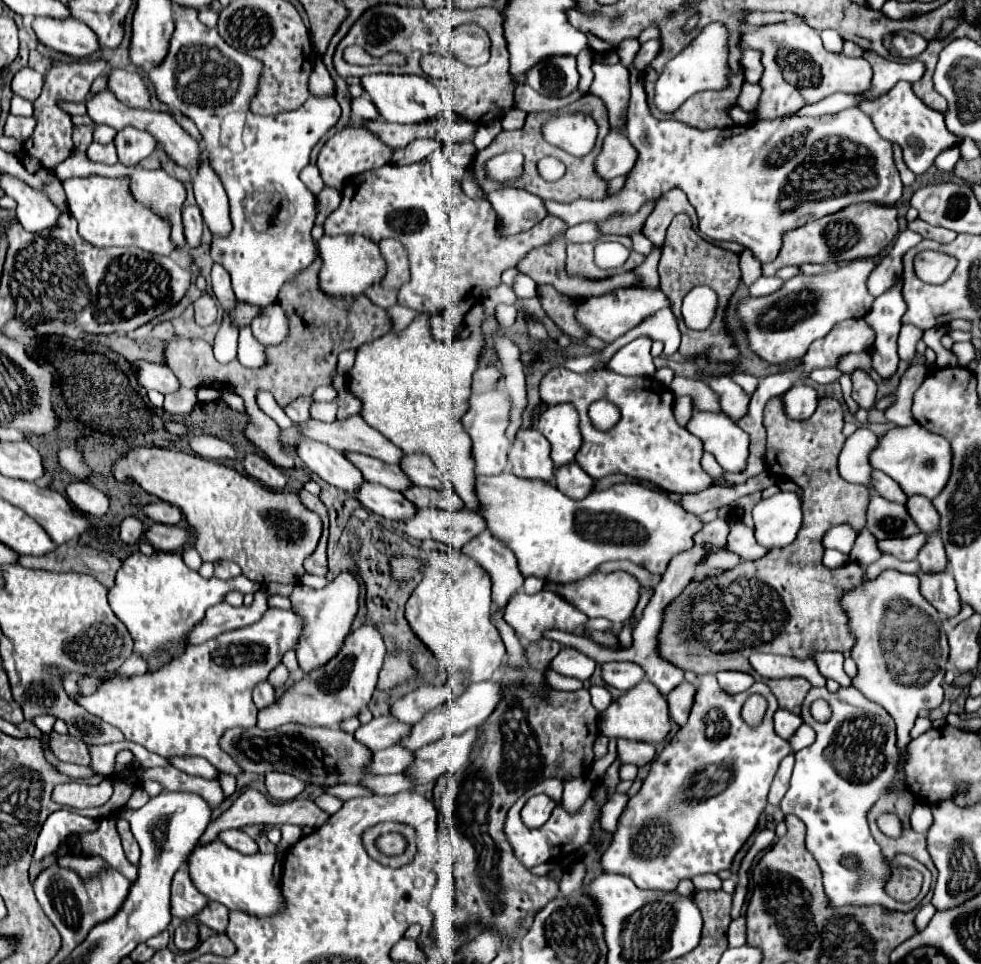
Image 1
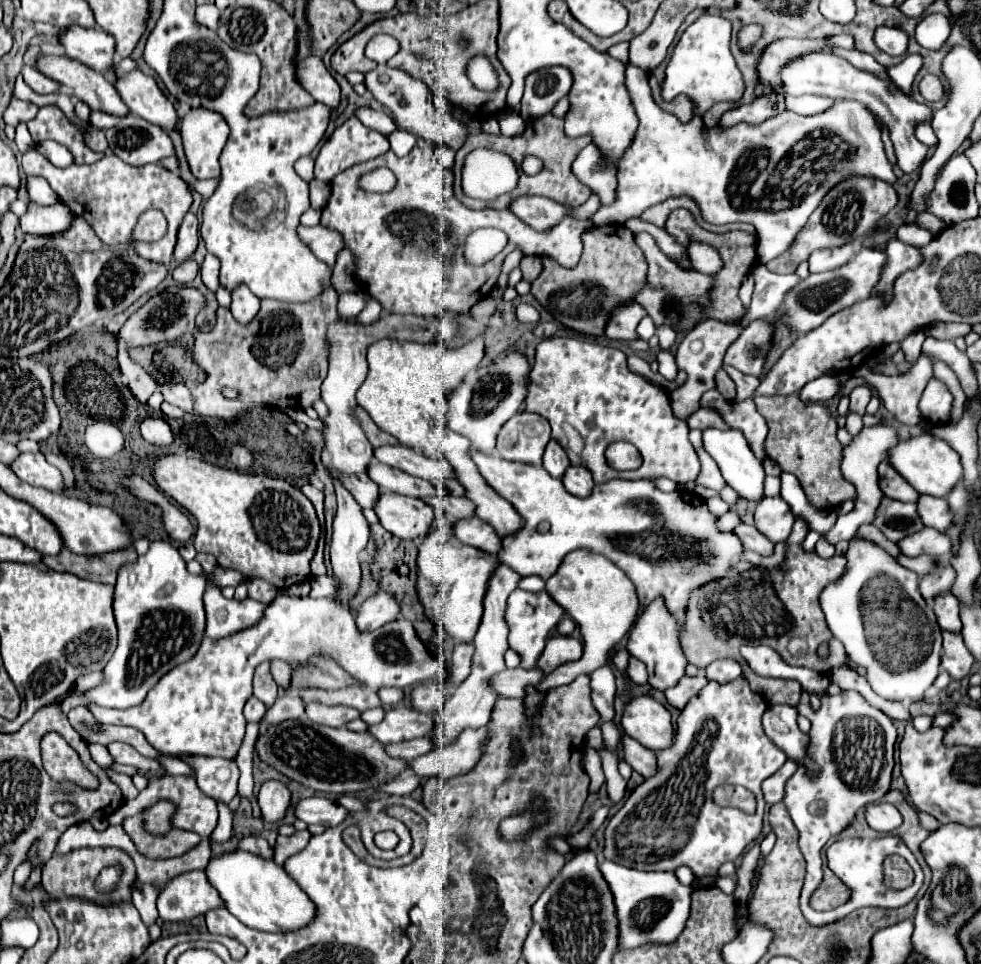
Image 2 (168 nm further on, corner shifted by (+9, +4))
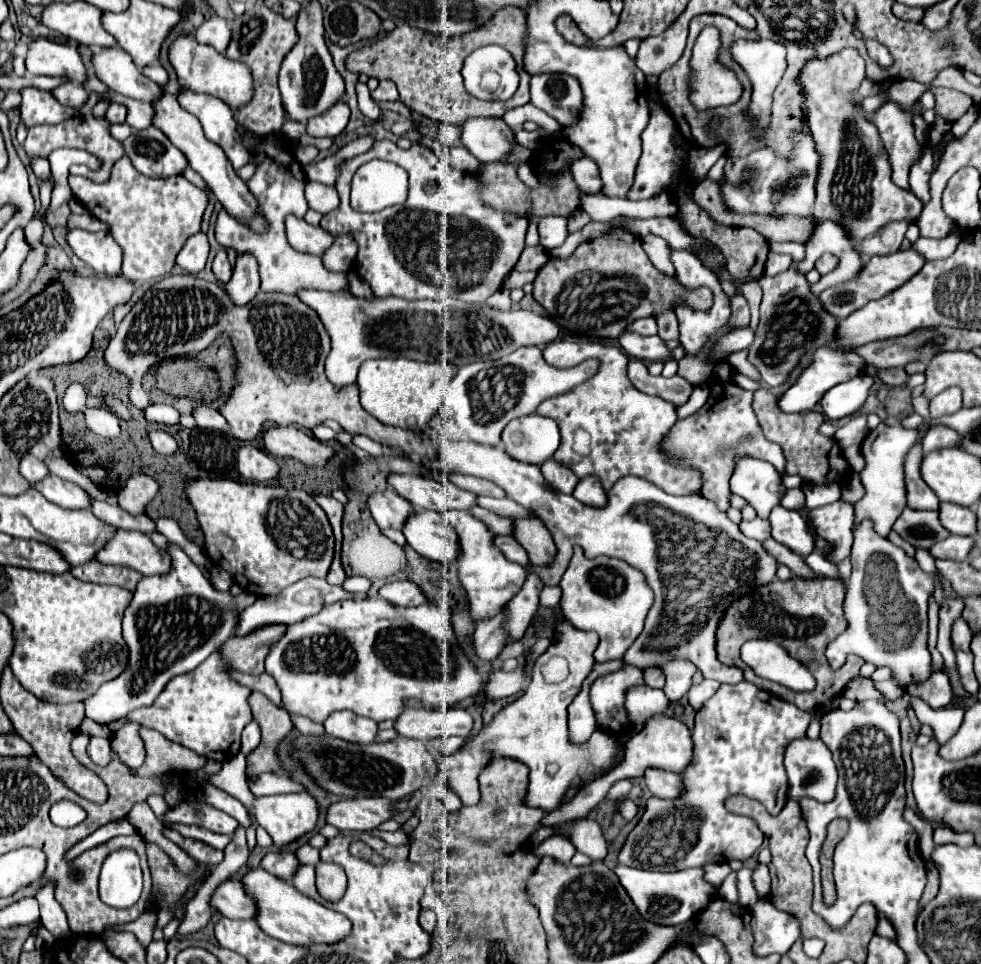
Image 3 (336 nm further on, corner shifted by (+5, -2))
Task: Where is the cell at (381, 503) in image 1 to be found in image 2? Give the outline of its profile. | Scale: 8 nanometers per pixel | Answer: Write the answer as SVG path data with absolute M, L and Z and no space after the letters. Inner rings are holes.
M386 494L378 496L374 504L376 516L380 524L398 538L422 538L430 532L430 526L436 518L432 506L424 504L420 498L400 496L400 494Z

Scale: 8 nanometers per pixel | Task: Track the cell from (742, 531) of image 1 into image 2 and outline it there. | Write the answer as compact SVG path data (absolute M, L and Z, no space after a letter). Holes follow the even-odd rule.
M738 524L734 530L734 534L738 534L738 538L742 540L742 546L746 550L754 550L762 556L770 556L772 550L774 550L774 544L770 540L766 540L754 526L748 526L748 524Z

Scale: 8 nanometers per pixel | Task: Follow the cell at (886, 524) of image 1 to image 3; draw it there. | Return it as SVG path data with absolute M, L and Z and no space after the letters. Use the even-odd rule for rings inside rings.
M906 508L902 512L902 516L894 524L894 530L912 546L922 546L922 548L930 548L936 542L950 536L950 532L942 528L938 512L922 512L912 508Z

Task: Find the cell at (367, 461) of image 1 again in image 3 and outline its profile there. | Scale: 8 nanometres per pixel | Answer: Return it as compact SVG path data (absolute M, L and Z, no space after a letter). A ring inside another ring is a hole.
M390 474L388 484L414 504L416 510L472 510L476 506L476 494L458 488L446 480L434 480L428 476Z

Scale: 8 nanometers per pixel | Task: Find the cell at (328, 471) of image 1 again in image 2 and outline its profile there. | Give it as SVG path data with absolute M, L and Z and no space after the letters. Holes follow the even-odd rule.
M350 474L350 478L342 478L342 482L346 482L346 490L354 494L356 502L362 508L374 508L374 500L380 492L378 486L374 486L374 482L366 478L366 474Z

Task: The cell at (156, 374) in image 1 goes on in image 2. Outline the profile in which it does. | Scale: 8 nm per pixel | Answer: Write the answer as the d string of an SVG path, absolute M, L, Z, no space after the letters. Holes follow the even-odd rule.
M176 382L176 384L158 384L158 390L162 392L162 396L164 396L164 400L166 402L170 402L170 404L174 404L174 406L180 406L182 410L186 410L186 412L194 412L194 408L192 408L192 394L190 394L190 390L188 390L188 386L186 384L180 384L180 382Z

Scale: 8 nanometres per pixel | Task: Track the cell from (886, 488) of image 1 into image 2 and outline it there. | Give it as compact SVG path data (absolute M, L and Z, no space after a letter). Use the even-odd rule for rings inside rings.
M882 462L878 466L878 474L880 474L880 490L884 490L884 496L902 502L918 500L918 492L910 484L906 484L906 480L888 462Z

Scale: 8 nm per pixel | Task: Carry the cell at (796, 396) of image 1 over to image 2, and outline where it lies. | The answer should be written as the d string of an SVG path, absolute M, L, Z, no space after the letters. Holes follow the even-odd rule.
M820 376L812 382L808 382L802 390L800 390L800 398L802 402L828 402L830 398L834 398L838 394L840 382L832 376Z

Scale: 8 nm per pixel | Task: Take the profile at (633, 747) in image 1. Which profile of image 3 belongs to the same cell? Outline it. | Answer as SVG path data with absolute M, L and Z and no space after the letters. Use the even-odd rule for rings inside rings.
M646 770L644 774L646 786L648 790L658 796L658 798L678 798L682 796L682 792L686 792L684 784L682 784L682 776L674 774L674 772L664 772L664 770Z

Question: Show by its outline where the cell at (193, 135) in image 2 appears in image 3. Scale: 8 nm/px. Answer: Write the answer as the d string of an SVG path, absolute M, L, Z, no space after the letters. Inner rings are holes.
M180 88L176 98L182 108L192 112L200 120L204 134L224 148L228 160L236 170L240 170L250 160L250 152L242 144L242 138L236 130L238 124L232 118L232 110L226 102L210 94L190 92L188 88Z

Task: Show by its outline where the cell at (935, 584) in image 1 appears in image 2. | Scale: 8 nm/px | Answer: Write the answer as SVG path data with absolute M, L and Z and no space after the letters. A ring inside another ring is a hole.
M952 592L940 594L938 598L934 598L932 604L942 630L950 630L950 632L962 630L962 622L958 616L958 598Z

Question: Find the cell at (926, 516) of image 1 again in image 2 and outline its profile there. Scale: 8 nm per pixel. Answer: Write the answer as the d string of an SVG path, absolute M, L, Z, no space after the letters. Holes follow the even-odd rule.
M920 496L916 506L918 506L918 516L922 518L924 526L930 526L930 528L942 532L952 524L952 516L950 516L950 510L948 510L948 504L944 498Z

